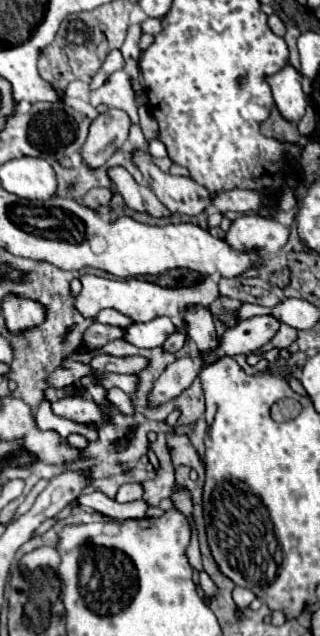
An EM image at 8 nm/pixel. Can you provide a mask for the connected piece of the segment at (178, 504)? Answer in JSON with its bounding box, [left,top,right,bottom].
[172,489,192,517]

